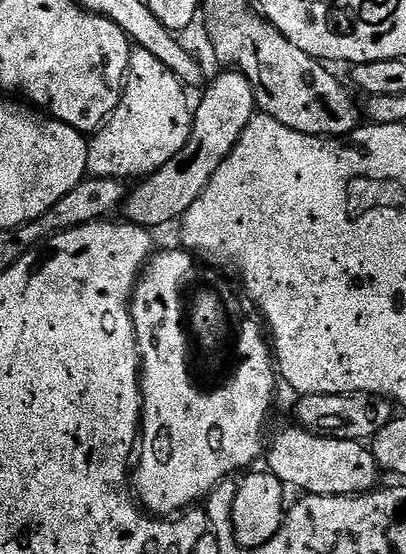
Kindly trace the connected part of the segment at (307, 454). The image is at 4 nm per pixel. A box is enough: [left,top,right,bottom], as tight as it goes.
[267,427,383,497]

